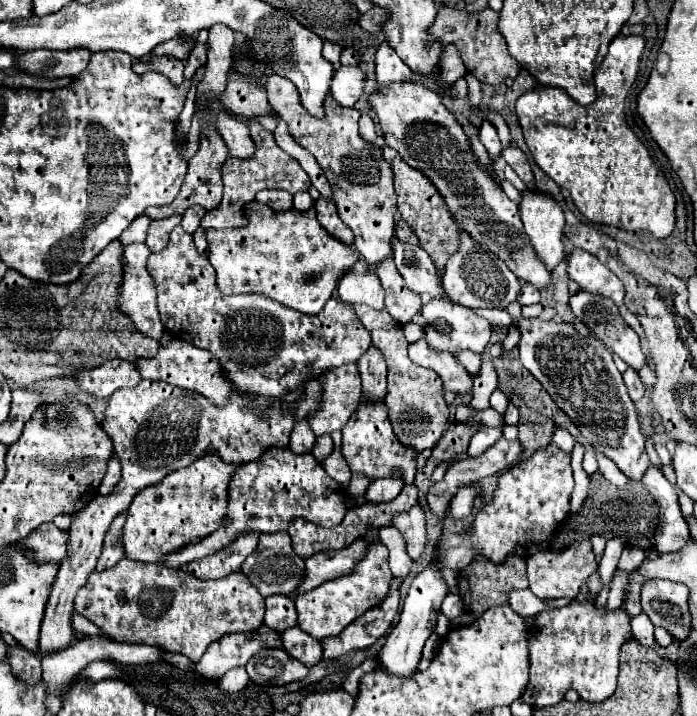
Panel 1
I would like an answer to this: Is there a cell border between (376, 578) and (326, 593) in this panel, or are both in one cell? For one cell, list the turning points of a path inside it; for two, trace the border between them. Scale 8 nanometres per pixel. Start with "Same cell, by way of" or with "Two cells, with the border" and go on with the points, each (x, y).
Same cell, by way of (364, 593), (354, 589)

